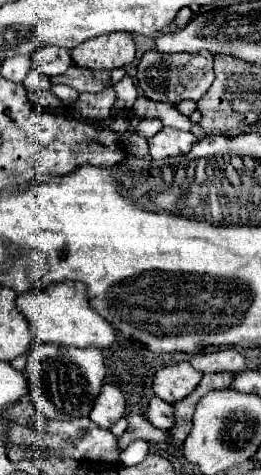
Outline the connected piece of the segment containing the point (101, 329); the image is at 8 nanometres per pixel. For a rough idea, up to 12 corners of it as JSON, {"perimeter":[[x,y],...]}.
{"perimeter":[[82,282],[18,296],[34,336],[110,348],[114,328],[90,308]]}

